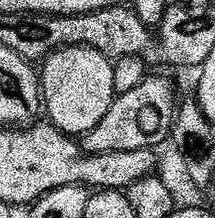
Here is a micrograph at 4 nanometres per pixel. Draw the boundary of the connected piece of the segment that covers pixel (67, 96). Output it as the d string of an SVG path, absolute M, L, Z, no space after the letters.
M70 46L50 54L41 66L41 102L51 117L50 125L68 136L82 136L97 128L117 97L114 71L112 59L91 46Z

